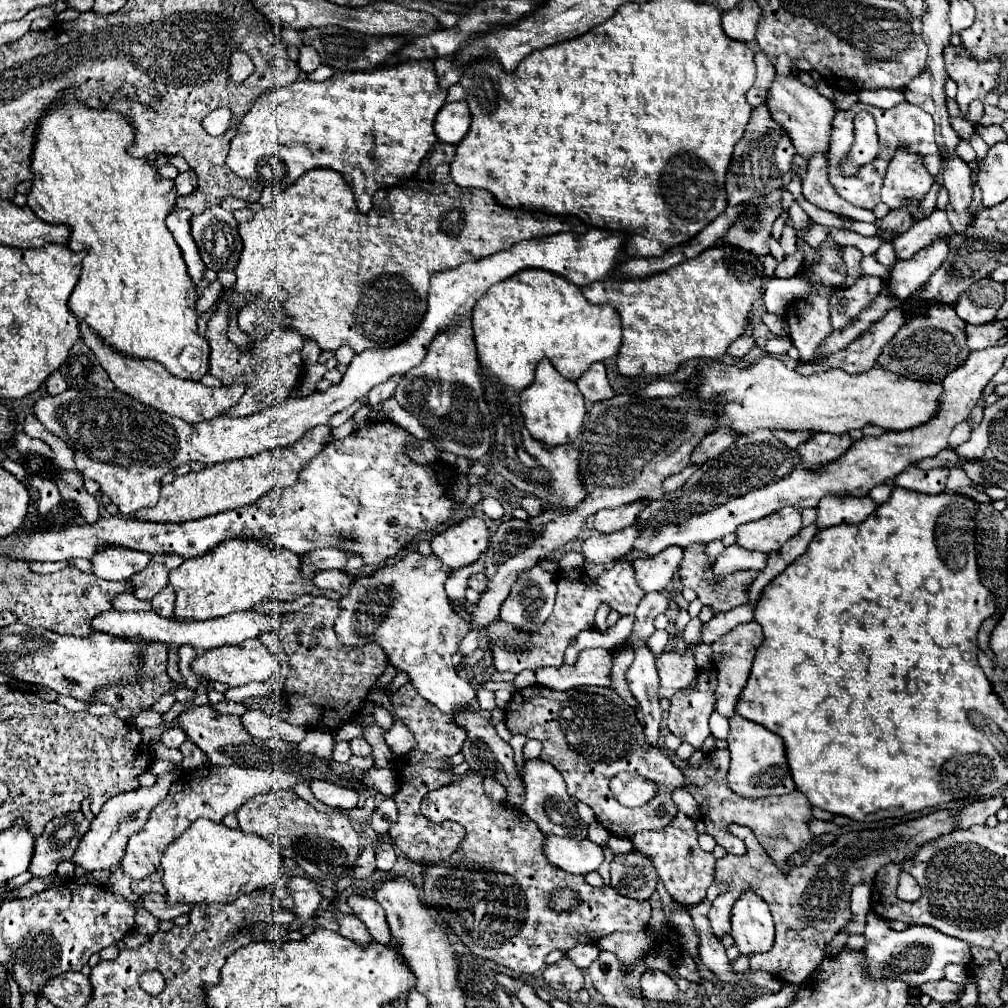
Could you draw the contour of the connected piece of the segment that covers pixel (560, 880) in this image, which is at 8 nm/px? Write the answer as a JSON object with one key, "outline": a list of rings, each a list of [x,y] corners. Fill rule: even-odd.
{"outline":[[[464,775],[462,779],[452,781],[452,785],[444,785],[424,795],[422,799],[422,815],[430,821],[456,821],[466,829],[466,837],[448,859],[424,863],[424,903],[440,911],[444,923],[458,935],[458,939],[470,949],[474,957],[482,957],[494,961],[496,965],[504,965],[520,975],[534,975],[544,967],[544,959],[550,951],[558,949],[566,953],[578,943],[596,943],[598,939],[614,933],[614,931],[640,931],[648,927],[650,903],[632,901],[628,897],[620,897],[612,887],[592,887],[584,881],[582,875],[570,875],[562,869],[550,865],[542,853],[544,833],[540,833],[538,825],[520,809],[510,807],[506,803],[492,801],[482,789],[482,777]],[[560,887],[574,889],[582,901],[578,909],[572,913],[554,913],[548,905],[552,901],[552,891]]]}

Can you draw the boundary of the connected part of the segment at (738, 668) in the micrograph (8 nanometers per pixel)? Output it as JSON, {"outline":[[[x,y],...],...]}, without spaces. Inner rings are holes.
{"outline":[[[756,621],[738,625],[736,629],[732,629],[732,633],[728,633],[728,637],[722,637],[720,641],[716,641],[716,645],[712,645],[714,651],[714,665],[716,665],[716,673],[718,673],[718,689],[716,689],[716,711],[732,717],[734,715],[734,707],[738,701],[738,695],[742,693],[748,677],[750,677],[750,669],[752,669],[752,661],[756,655],[756,649],[762,643],[762,629],[758,627]]]}

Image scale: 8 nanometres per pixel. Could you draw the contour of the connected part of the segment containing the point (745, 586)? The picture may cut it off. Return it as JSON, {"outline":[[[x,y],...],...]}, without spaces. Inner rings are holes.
{"outline":[[[690,545],[684,551],[684,559],[678,567],[678,577],[684,587],[690,587],[696,591],[702,605],[710,607],[714,613],[720,613],[720,611],[728,611],[736,605],[748,603],[748,591],[750,591],[752,581],[758,577],[758,571],[736,571],[732,575],[726,575],[724,579],[716,579],[712,565],[708,563],[708,557],[706,557],[706,545]]]}

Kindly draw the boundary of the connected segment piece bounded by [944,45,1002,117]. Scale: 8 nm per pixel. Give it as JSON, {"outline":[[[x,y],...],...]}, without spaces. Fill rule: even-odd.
{"outline":[[[962,45],[958,49],[944,49],[944,63],[948,77],[958,85],[956,103],[964,117],[972,101],[984,101],[986,93],[996,87],[996,79],[1002,69],[1002,61],[990,55],[986,61],[974,59]]]}

